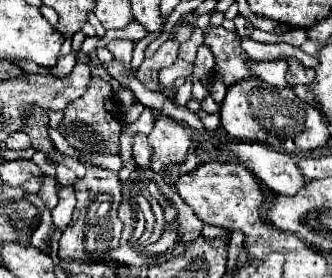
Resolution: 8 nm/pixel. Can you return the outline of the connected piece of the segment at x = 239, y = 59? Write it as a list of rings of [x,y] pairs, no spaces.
[[[208,25],[204,29],[206,35],[206,45],[210,45],[214,57],[216,57],[216,69],[224,75],[226,85],[238,83],[246,77],[252,77],[252,73],[246,69],[244,61],[250,59],[242,47],[240,47],[240,37],[236,33],[226,31],[224,27],[212,27]]]

